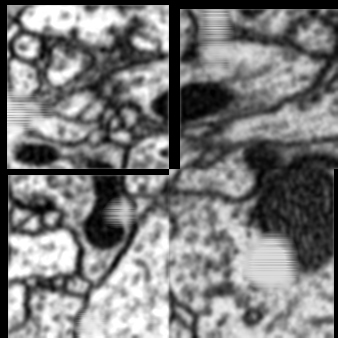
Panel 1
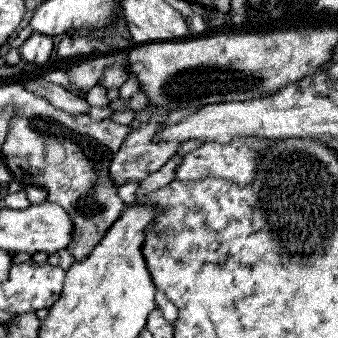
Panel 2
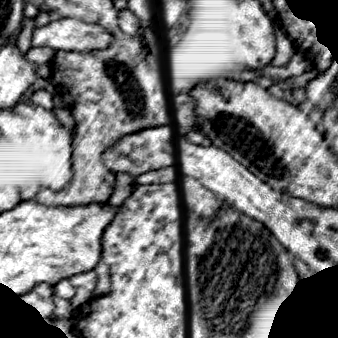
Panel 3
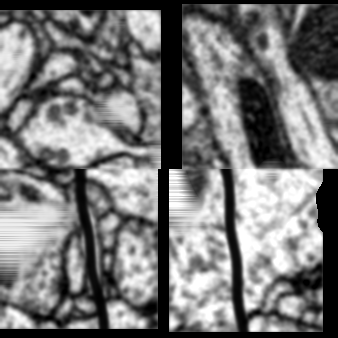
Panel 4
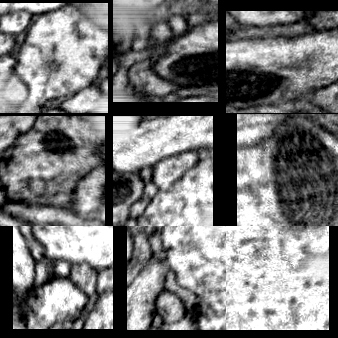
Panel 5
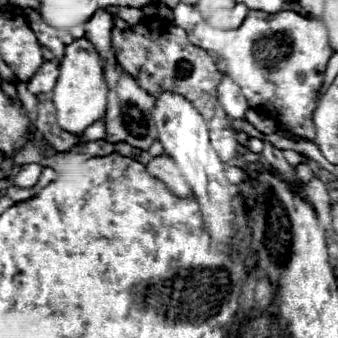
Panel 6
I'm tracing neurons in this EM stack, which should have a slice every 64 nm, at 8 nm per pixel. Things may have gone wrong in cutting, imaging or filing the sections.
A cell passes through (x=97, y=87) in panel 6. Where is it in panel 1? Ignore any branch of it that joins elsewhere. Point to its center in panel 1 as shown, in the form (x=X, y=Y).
(x=53, y=253)

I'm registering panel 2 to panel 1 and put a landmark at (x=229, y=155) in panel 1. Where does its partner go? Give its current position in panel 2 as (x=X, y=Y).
(x=221, y=139)

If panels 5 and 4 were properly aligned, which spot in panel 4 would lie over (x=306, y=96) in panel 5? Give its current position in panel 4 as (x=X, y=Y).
(x=247, y=46)

